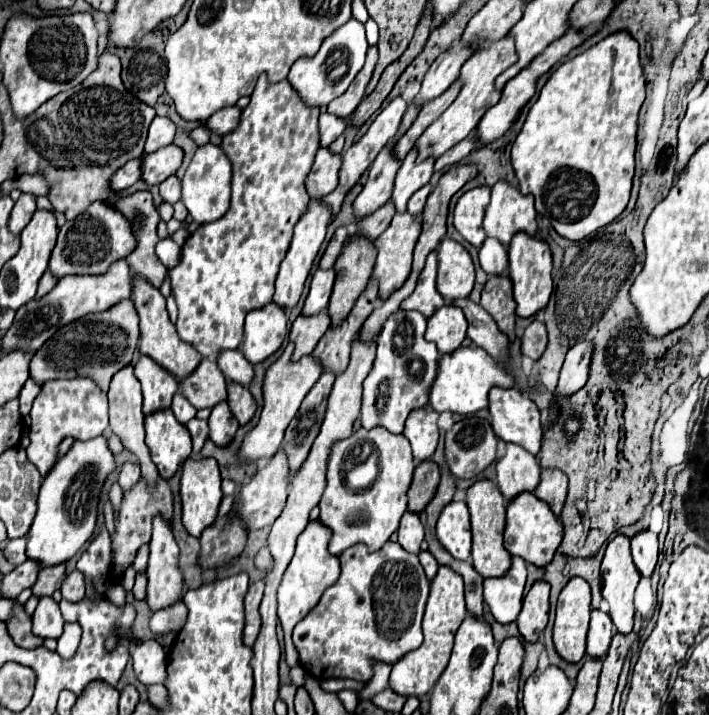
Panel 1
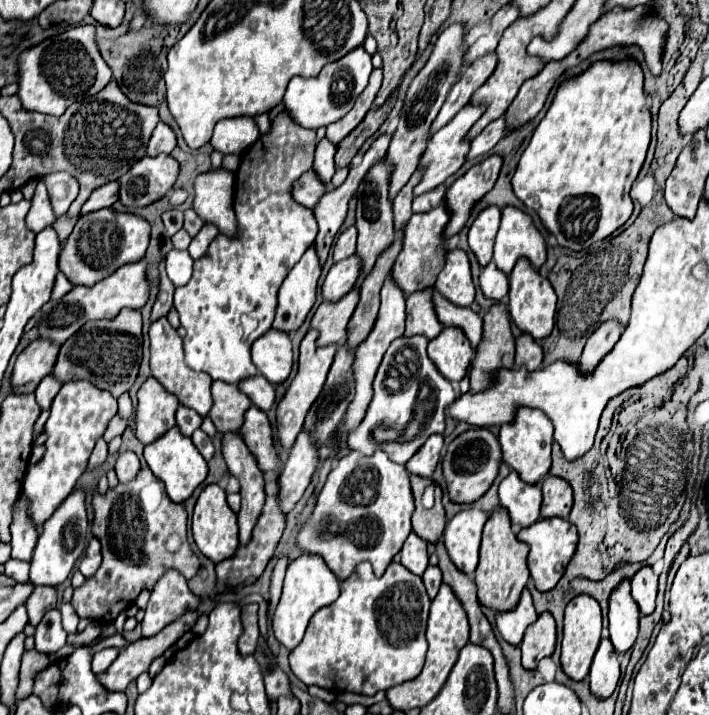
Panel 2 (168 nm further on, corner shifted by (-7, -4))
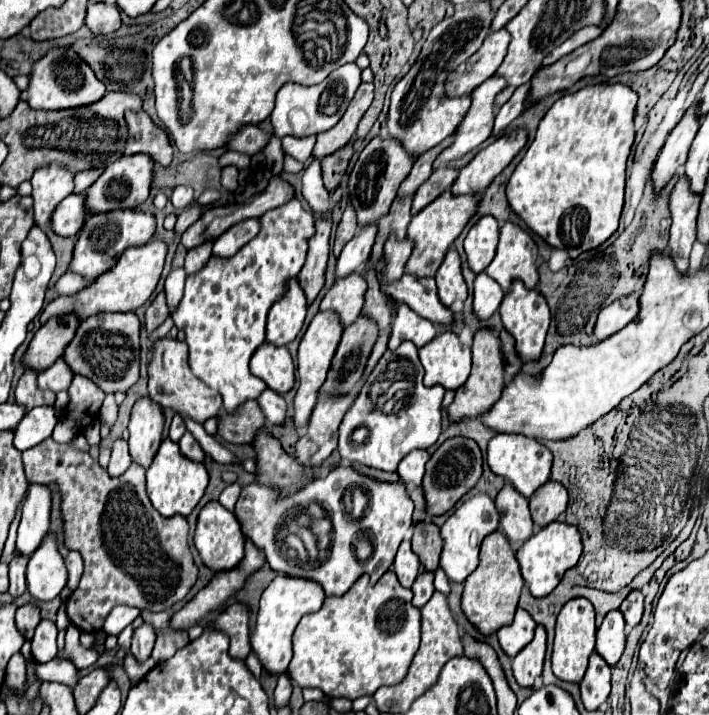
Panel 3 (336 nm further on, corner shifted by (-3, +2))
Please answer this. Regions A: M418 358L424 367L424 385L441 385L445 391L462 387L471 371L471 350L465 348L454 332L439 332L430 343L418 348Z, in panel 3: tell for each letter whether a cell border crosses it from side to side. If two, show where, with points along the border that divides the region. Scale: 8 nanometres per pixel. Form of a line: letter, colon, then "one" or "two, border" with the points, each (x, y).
A: one

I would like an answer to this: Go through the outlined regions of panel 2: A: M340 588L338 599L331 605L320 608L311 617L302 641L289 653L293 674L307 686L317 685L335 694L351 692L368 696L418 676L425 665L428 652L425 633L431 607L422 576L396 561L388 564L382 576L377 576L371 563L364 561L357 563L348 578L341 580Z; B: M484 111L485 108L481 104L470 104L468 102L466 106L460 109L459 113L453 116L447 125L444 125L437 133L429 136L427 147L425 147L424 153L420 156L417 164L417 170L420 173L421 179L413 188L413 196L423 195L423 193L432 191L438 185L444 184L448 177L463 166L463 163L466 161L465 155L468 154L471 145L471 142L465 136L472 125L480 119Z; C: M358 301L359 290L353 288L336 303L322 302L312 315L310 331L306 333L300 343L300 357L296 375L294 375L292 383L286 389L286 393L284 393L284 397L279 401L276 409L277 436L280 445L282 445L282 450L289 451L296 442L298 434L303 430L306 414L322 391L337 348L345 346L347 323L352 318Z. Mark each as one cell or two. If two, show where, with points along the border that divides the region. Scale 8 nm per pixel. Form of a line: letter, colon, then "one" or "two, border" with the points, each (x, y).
A: one
B: one
C: two, border (310, 329), (313, 328), (316, 331), (315, 344), (317, 346), (331, 344), (337, 347)

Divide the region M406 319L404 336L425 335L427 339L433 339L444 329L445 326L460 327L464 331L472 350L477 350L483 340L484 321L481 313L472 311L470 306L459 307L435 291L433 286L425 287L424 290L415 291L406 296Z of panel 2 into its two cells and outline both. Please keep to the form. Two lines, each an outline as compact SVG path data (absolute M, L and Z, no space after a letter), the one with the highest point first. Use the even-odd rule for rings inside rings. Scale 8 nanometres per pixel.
M433 286L415 291L406 296L406 319L404 336L425 335L433 339L444 329L444 324L438 320L434 303Z
M434 291L434 303L438 320L444 326L460 327L464 331L472 350L477 350L479 343L483 340L484 321L481 313L472 311L470 306L459 307L448 299Z

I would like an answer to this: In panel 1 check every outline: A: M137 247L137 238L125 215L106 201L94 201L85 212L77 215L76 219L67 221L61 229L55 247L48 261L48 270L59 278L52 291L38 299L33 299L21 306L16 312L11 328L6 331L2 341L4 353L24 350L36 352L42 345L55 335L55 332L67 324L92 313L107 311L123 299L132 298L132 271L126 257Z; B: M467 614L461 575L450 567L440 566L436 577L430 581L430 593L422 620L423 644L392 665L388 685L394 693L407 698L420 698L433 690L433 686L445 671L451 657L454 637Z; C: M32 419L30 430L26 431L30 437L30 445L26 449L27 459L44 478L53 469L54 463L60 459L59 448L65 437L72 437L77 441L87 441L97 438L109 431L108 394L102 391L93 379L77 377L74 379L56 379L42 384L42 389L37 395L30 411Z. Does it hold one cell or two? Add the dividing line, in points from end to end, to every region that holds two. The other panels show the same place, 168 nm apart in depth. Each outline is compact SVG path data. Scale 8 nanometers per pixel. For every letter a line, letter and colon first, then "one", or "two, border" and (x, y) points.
A: two, border (125, 259), (120, 258), (113, 262), (104, 272), (98, 274), (66, 274), (59, 278)
B: one
C: one

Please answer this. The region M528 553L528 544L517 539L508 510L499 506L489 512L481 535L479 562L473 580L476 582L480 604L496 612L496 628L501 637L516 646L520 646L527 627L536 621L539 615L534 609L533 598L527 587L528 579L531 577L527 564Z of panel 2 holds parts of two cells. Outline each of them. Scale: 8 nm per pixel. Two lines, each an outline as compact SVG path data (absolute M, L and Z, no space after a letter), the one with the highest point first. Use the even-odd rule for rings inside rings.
M502 506L489 512L483 527L479 548L479 562L473 574L478 600L483 606L498 611L512 609L520 599L520 594L531 577L527 564L528 544L519 542L508 510Z
M524 587L520 594L518 604L508 611L498 611L495 613L496 628L501 637L512 643L512 645L520 646L524 637L524 632L533 621L538 619L538 613L534 609L533 598L529 591L529 587Z

